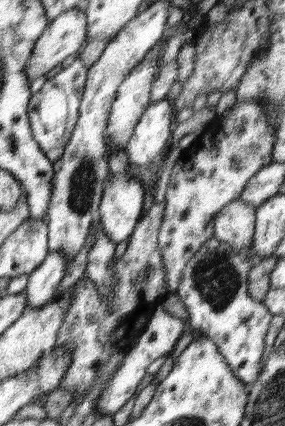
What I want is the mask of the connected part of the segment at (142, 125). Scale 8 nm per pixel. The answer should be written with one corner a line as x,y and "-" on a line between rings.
163,99
151,103
138,119
133,135
129,138
124,151
131,163
145,165
161,153
167,139
171,137
171,105

